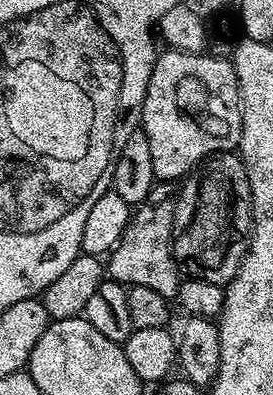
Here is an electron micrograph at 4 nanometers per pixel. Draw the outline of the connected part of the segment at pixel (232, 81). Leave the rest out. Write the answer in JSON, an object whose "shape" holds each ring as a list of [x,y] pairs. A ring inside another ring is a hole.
{"shape":[[[167,48],[165,52],[159,52],[154,63],[142,104],[140,128],[144,135],[148,135],[148,151],[152,151],[155,178],[159,182],[177,182],[206,158],[239,148],[242,139],[242,102],[238,100],[236,71],[225,56],[206,57],[205,52],[185,53],[172,48]]]}

